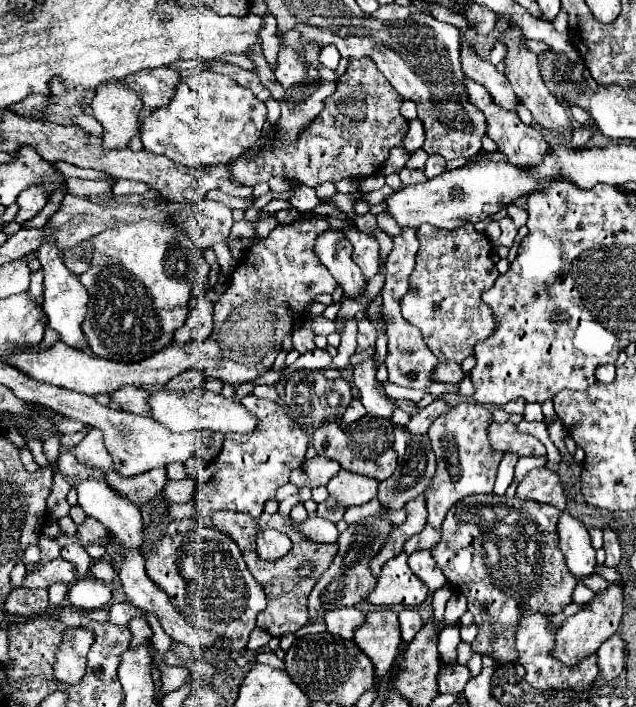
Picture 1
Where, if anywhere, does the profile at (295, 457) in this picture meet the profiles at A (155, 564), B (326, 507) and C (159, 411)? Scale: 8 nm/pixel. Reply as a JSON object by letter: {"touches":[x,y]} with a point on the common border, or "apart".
{"A":{"touches":[202,528]},"B":"apart","C":{"touches":[251,413]}}

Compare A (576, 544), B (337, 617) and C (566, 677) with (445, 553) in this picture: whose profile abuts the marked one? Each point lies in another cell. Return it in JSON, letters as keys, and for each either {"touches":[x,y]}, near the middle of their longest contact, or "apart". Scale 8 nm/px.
{"A":{"touches":[561,550]},"B":"apart","C":{"touches":[519,624]}}

